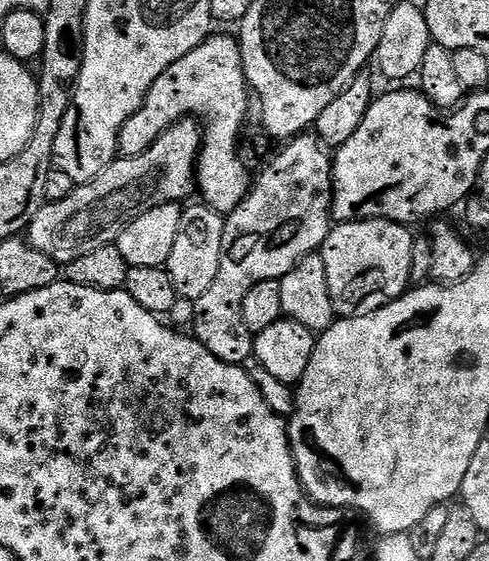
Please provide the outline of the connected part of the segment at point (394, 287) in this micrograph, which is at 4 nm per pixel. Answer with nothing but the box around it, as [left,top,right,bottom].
[321,218,415,318]

